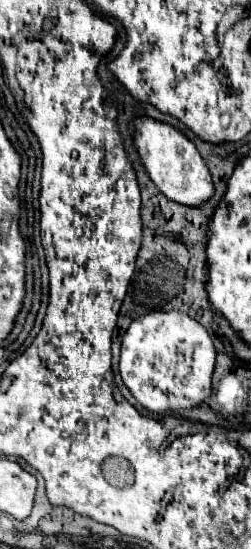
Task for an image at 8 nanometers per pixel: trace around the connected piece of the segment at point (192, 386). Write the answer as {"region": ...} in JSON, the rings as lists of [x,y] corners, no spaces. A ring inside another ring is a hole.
{"region":[[[153,311],[137,317],[123,335],[121,379],[131,395],[153,413],[189,411],[211,397],[215,347],[201,323],[181,311]]]}

